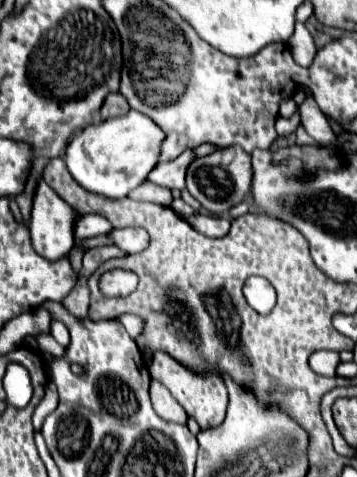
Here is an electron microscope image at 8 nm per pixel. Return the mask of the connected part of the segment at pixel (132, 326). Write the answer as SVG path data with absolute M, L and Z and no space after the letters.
M123 314L119 320L123 322L123 326L127 328L127 332L129 332L131 338L137 338L137 336L141 334L141 328L143 328L141 318L137 318L137 316L133 316L133 314Z

